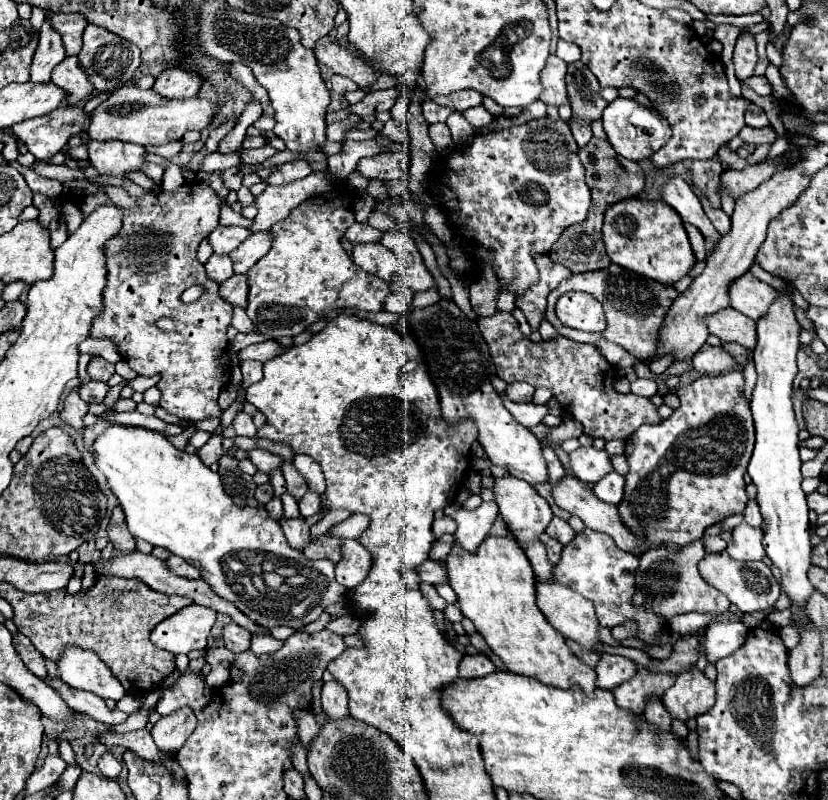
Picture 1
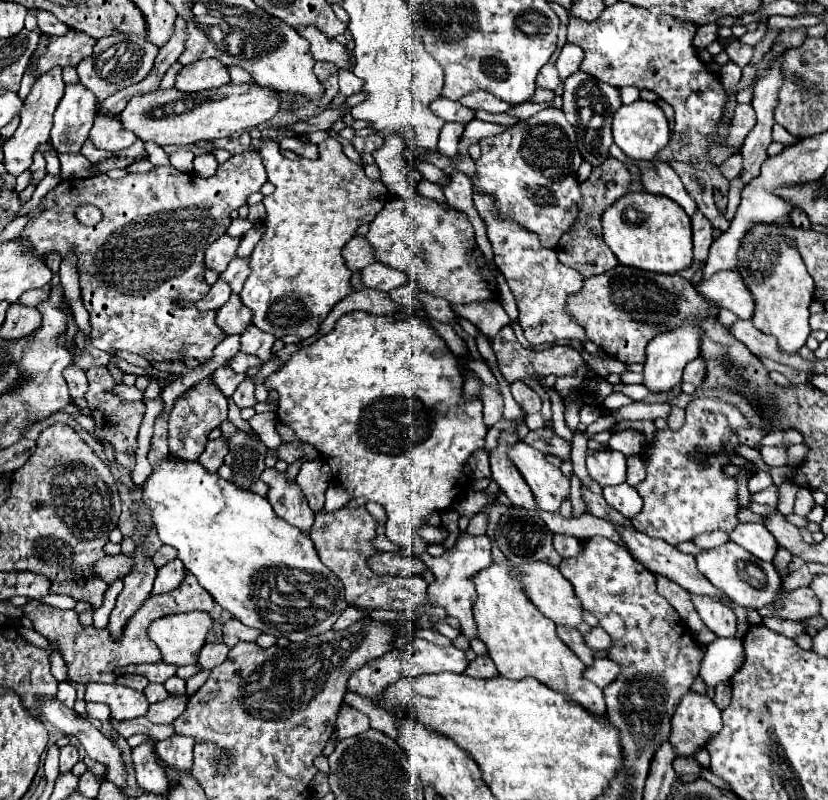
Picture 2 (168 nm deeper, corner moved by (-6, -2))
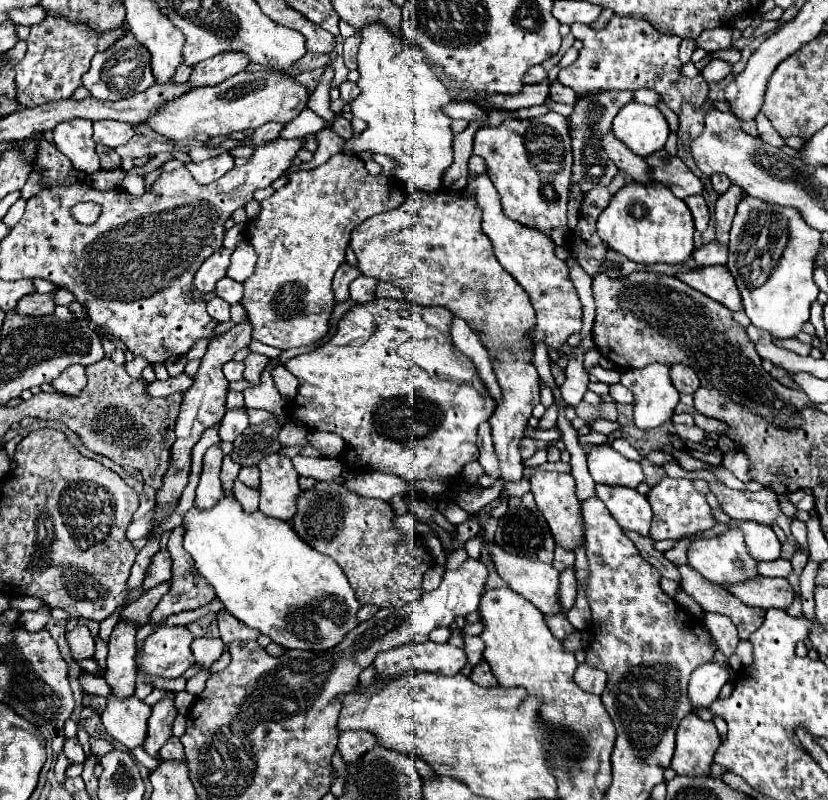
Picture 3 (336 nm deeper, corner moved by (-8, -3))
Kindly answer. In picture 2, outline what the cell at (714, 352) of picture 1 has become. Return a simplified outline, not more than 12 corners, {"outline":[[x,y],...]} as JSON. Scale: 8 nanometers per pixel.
{"outline":[[703,358],[689,362],[683,380],[701,386],[707,374]]}

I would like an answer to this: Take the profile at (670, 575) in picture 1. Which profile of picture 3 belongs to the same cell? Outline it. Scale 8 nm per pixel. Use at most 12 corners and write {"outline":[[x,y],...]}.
{"outline":[[705,613],[705,625],[729,659],[739,643],[729,617]]}

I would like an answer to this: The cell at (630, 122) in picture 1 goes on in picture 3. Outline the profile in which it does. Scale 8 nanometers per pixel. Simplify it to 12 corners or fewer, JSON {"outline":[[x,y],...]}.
{"outline":[[631,101],[613,133],[635,155],[663,149],[669,125],[657,107]]}

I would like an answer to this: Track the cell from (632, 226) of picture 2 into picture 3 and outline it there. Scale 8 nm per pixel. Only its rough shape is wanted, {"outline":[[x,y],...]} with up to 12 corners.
{"outline":[[665,185],[621,187],[597,219],[637,263],[683,263],[687,205]]}

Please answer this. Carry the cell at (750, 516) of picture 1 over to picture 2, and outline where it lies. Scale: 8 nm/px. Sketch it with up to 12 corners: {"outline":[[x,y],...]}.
{"outline":[[791,481],[779,486],[778,510],[793,514],[799,487]]}

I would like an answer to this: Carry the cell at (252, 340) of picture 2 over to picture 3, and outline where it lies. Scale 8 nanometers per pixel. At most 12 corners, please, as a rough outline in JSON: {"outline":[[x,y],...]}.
{"outline":[[249,353],[243,379],[251,385],[261,383],[261,373],[269,357]]}

